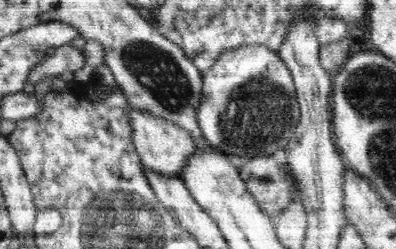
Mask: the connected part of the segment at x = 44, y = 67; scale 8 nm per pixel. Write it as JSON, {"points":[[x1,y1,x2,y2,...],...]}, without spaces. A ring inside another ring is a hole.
{"points":[[72,44,61,45,55,53,40,60,28,73,27,84,36,86,38,83,52,79,53,75,61,75,66,71,74,72,82,68,86,57,82,50]]}

